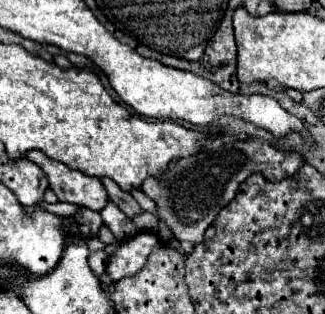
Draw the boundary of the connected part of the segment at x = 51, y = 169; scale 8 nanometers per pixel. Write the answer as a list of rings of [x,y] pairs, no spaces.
[[[39,150],[29,152],[27,160],[35,162],[47,174],[49,186],[57,194],[59,202],[69,202],[97,212],[101,212],[109,202],[107,190],[99,178],[89,178],[77,170],[71,170],[65,164],[47,158]]]

